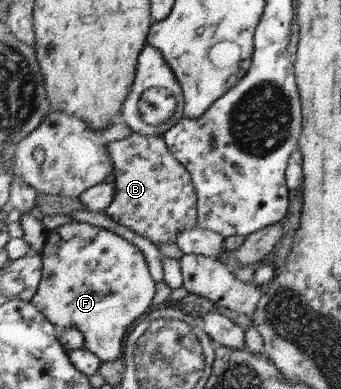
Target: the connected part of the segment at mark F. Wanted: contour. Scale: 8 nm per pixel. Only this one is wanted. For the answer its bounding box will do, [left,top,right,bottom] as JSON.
[32,223,154,363]

